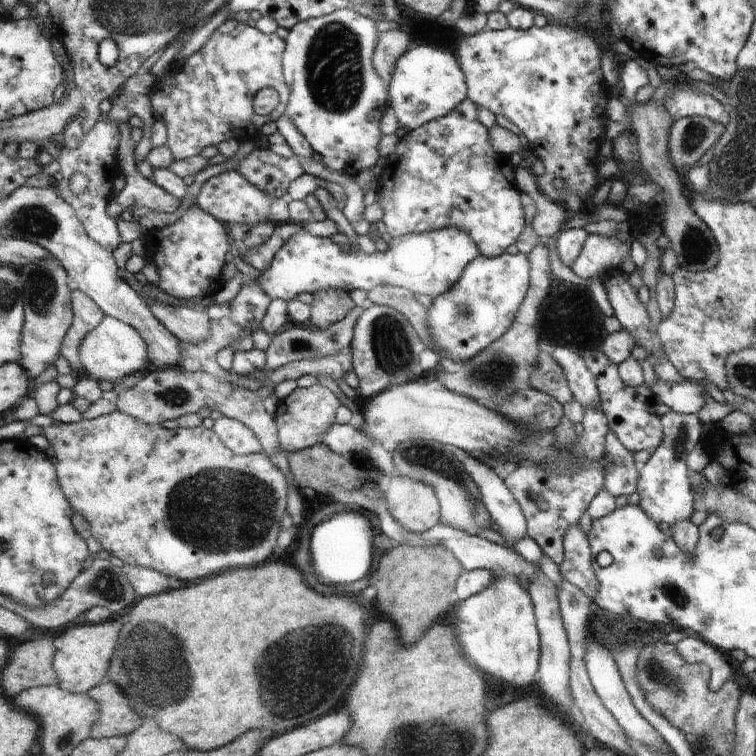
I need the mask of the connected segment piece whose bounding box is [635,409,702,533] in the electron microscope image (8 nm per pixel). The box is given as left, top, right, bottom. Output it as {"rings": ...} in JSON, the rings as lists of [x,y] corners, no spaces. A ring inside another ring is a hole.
{"rings":[[[662,409],[661,425],[663,437],[660,444],[653,450],[649,460],[638,467],[637,489],[640,495],[639,505],[666,532],[680,521],[687,521],[694,510],[694,498],[690,492],[690,471],[688,470],[688,456],[692,454],[694,446],[700,442],[702,422],[698,426],[696,413],[684,414],[674,410]]]}

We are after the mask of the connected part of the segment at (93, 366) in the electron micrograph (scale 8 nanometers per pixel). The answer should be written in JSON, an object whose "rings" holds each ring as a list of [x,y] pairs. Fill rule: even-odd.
{"rings":[[[105,317],[102,328],[98,328],[98,332],[94,332],[94,336],[90,336],[90,340],[86,340],[86,344],[81,345],[82,360],[86,360],[84,372],[97,381],[115,383],[118,378],[128,376],[128,370],[136,372],[148,364],[148,346],[140,333],[129,324],[114,317]]]}

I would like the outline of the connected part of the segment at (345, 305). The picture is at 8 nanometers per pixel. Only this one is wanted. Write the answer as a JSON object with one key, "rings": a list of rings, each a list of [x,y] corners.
{"rings":[[[330,288],[330,290],[312,292],[312,296],[308,320],[308,325],[311,328],[328,328],[332,323],[344,318],[355,306],[350,294],[344,290]]]}

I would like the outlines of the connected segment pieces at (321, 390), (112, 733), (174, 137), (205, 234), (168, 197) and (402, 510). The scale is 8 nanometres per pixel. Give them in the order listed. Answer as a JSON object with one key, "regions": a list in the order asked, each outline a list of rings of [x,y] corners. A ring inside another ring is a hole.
{"regions":[[[[320,382],[309,387],[297,387],[286,398],[280,399],[273,419],[277,421],[281,448],[289,453],[322,443],[326,431],[335,423],[338,405],[337,396]]],[[[106,679],[87,693],[94,698],[96,702],[99,702],[99,705],[101,706],[98,720],[92,727],[92,738],[126,737],[143,723],[141,716],[134,708],[132,708],[130,701],[125,697],[125,694],[120,690],[120,687],[116,683]]],[[[235,18],[227,19],[210,35],[204,46],[193,52],[178,72],[170,72],[172,78],[165,74],[156,76],[148,96],[154,111],[156,123],[162,122],[167,132],[170,152],[176,161],[190,159],[200,155],[206,146],[216,146],[229,140],[239,144],[260,137],[261,128],[268,122],[277,122],[289,107],[292,90],[284,78],[285,41],[276,33],[262,34],[256,28],[237,22]],[[269,87],[279,95],[278,107],[270,115],[257,114],[253,109],[253,101],[262,88]]],[[[194,204],[175,224],[150,231],[145,238],[151,261],[158,266],[158,288],[174,298],[206,298],[222,282],[224,256],[228,252],[226,228],[216,217]]],[[[102,116],[98,122],[111,123],[118,129],[121,136],[121,146],[118,147],[118,156],[122,160],[123,178],[126,184],[120,187],[116,200],[128,210],[137,215],[154,210],[154,212],[176,212],[180,207],[180,200],[173,194],[162,190],[157,184],[147,179],[137,169],[134,162],[134,151],[137,145],[130,136],[132,127],[128,121],[115,121]]],[[[396,473],[385,481],[385,488],[388,510],[403,529],[422,534],[441,519],[431,486]]]]}

